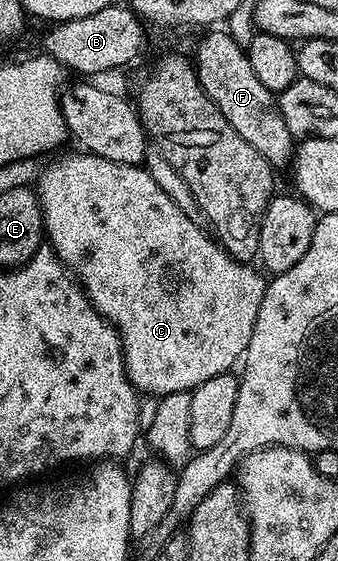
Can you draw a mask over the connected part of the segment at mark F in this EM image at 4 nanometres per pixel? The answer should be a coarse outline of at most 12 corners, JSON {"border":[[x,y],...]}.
{"border":[[211,33],[195,48],[199,84],[229,126],[286,169],[293,137],[246,47]]}

